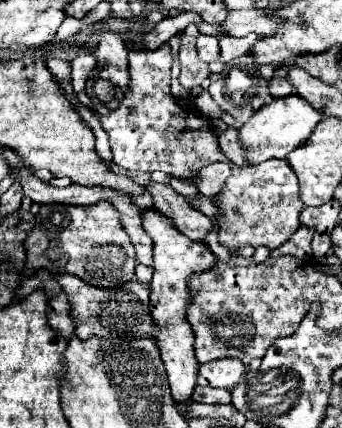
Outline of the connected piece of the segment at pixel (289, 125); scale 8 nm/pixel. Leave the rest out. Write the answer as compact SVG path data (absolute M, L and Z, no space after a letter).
M282 97L282 99L274 99L272 103L260 107L240 129L238 129L238 139L244 147L244 161L248 165L258 165L266 159L286 159L286 155L304 145L314 127L318 125L322 113L318 113L318 109L312 109L312 105L308 101L304 101L302 97Z

